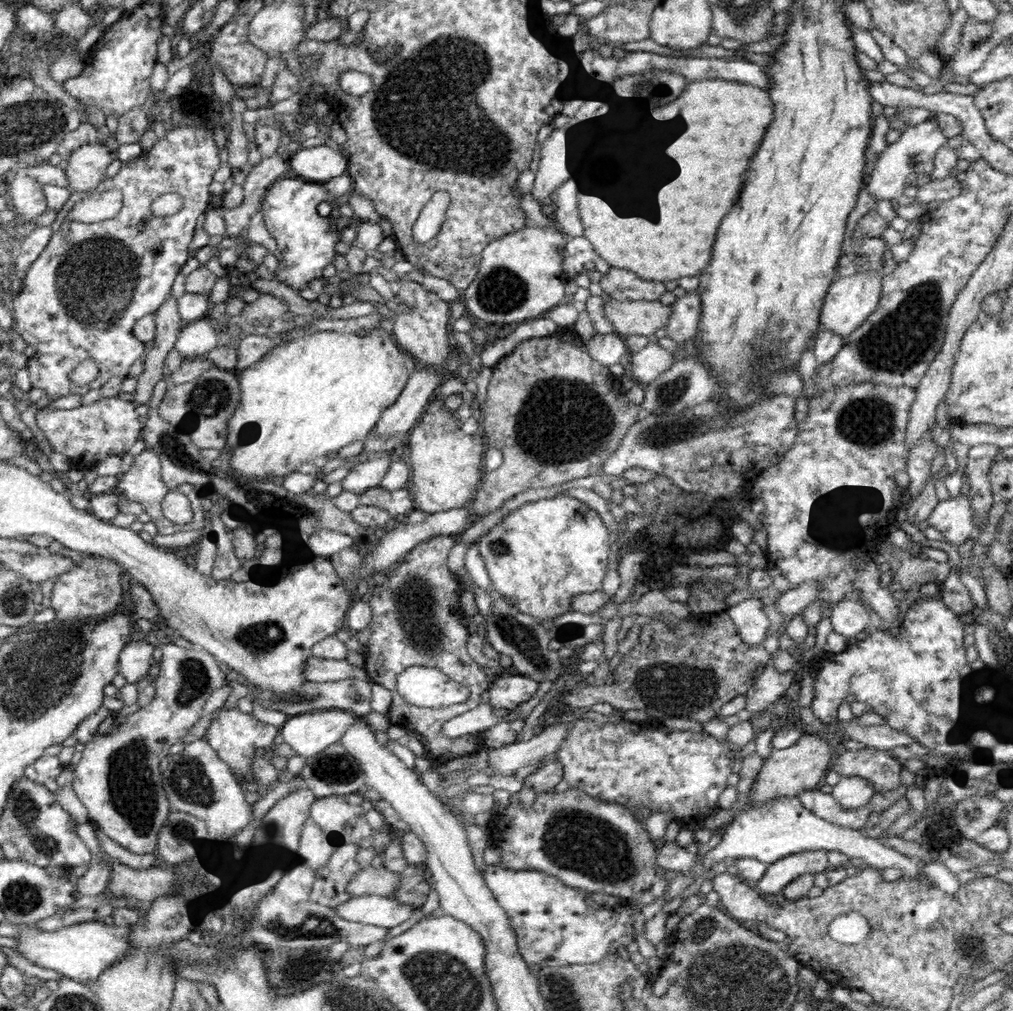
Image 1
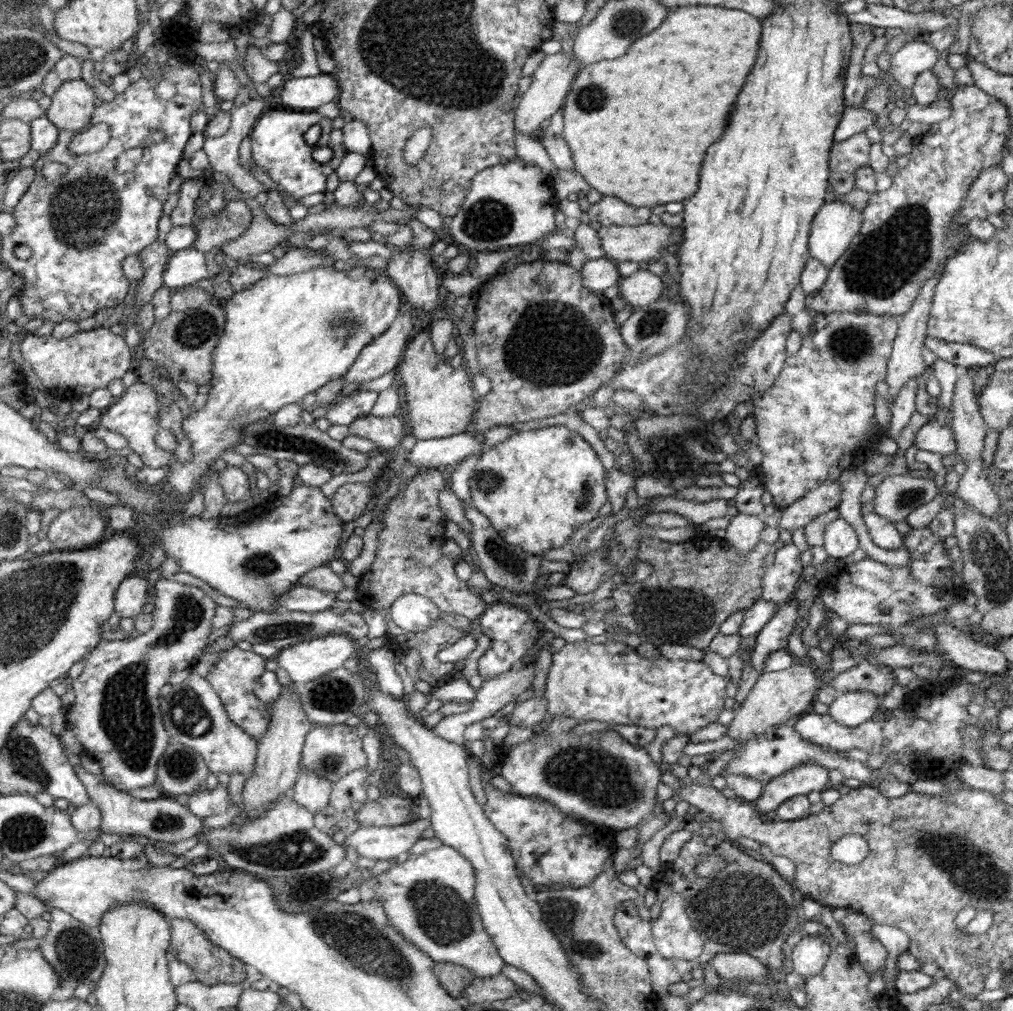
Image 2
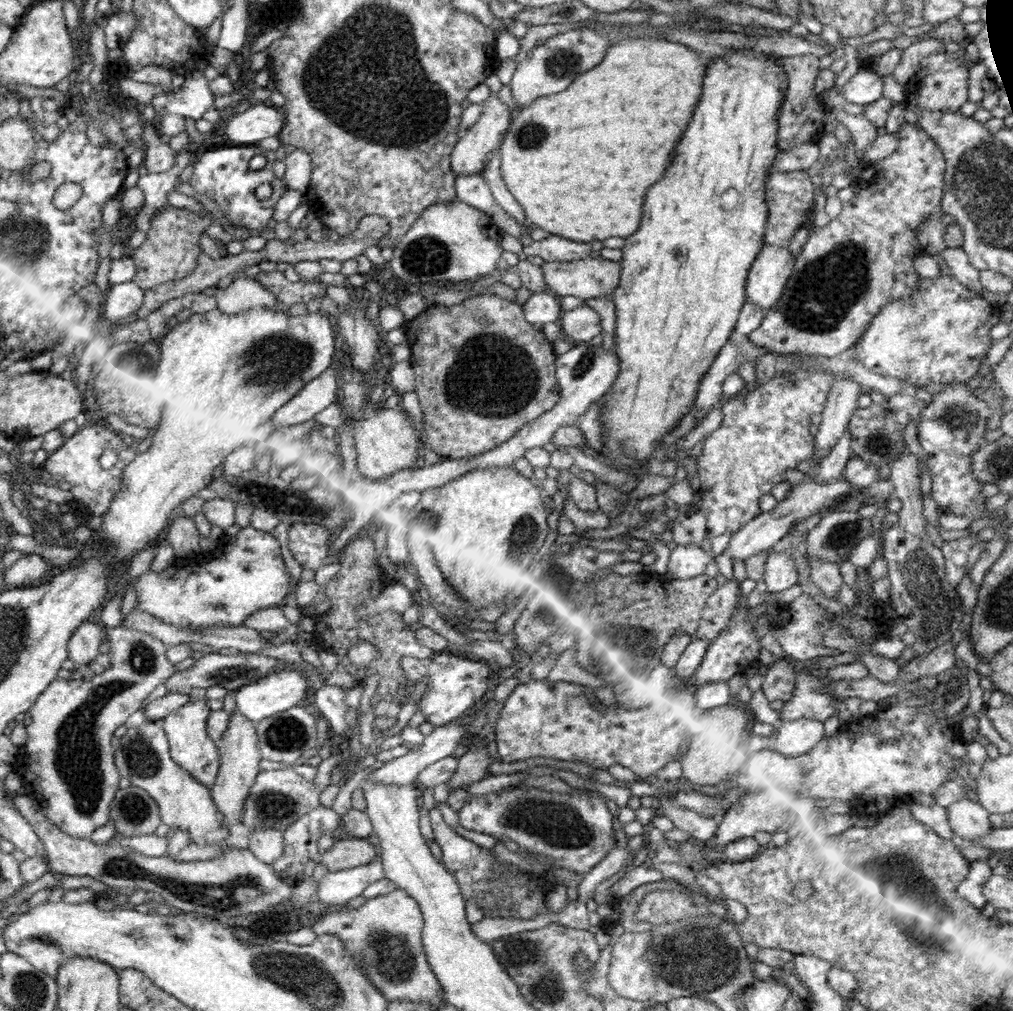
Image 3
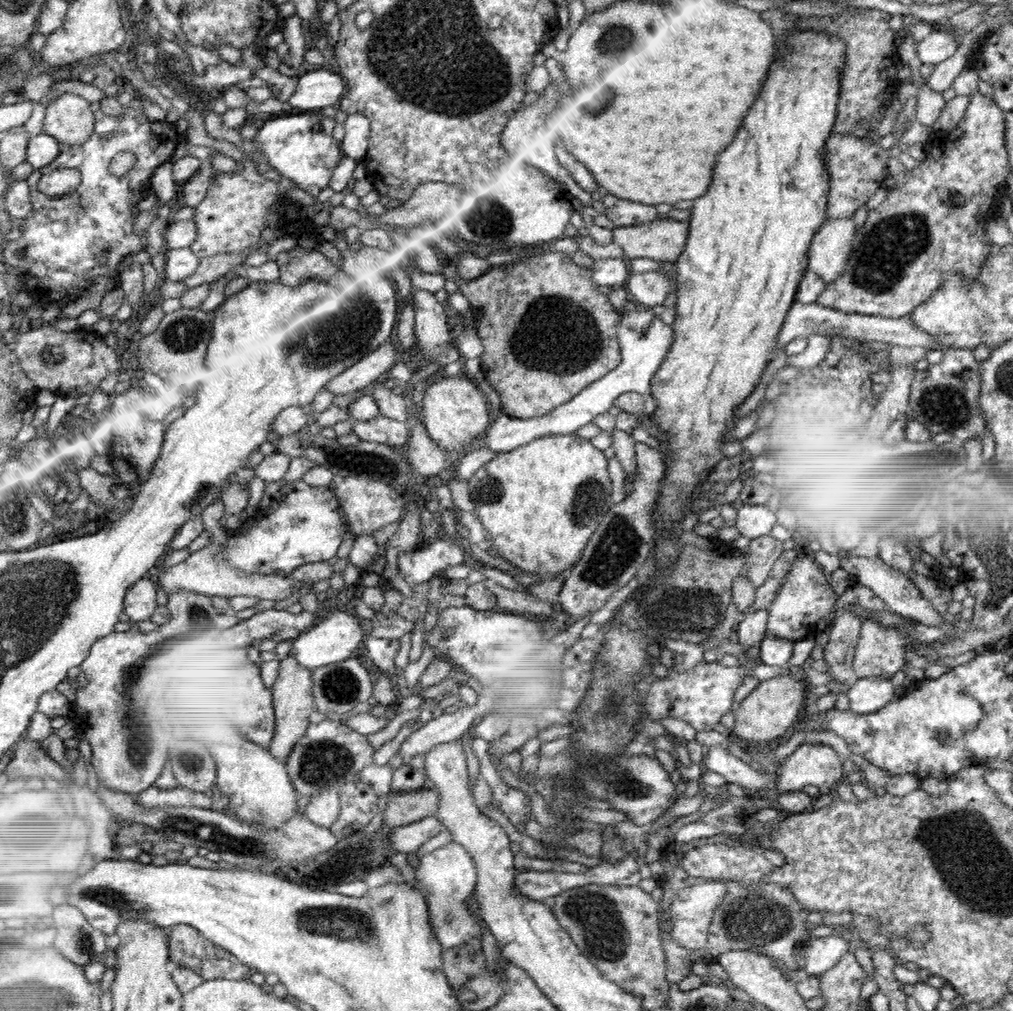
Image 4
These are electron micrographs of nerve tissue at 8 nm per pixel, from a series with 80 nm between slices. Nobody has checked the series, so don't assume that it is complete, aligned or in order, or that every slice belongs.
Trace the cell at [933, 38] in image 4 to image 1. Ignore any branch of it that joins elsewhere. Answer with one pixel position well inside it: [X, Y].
[914, 153]

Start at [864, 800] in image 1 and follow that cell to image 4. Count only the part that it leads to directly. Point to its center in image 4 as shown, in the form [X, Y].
[868, 695]

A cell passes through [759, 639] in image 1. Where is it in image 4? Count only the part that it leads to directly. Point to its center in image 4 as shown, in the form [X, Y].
[753, 521]

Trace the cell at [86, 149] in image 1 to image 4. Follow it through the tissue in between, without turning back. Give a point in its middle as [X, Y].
[70, 119]

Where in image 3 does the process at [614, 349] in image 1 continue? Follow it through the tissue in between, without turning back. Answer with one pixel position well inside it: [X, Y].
[541, 309]

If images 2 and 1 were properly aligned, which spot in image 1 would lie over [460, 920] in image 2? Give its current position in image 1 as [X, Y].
[462, 992]

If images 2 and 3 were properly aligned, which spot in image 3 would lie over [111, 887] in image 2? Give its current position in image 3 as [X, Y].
[62, 930]

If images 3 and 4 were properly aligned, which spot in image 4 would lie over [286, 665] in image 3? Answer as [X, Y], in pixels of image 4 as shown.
[339, 619]

